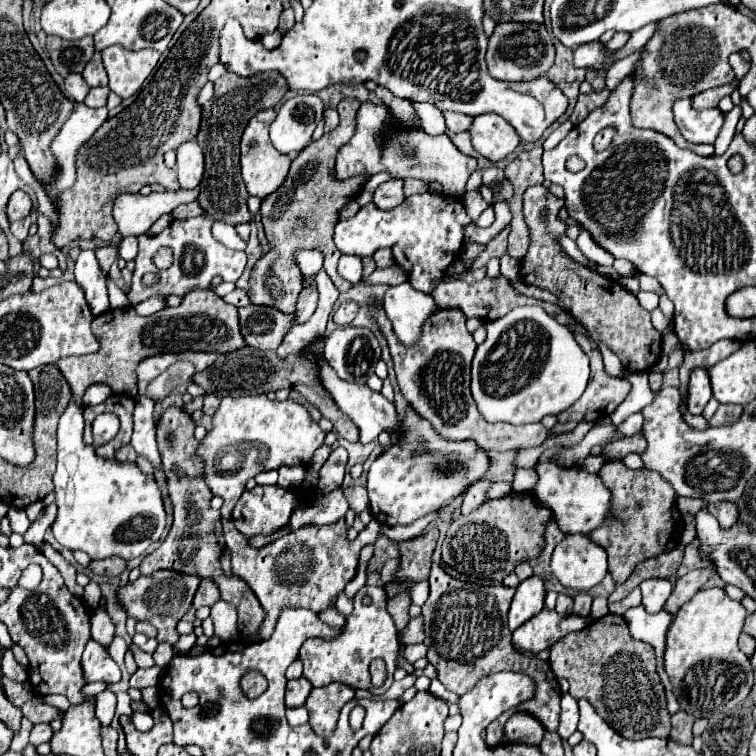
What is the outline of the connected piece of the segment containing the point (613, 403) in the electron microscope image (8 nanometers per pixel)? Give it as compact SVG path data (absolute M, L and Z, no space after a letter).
M573 330L573 334L577 336L575 340L581 344L585 354L589 356L591 378L589 378L585 394L571 408L567 408L567 412L561 412L557 418L559 418L559 422L569 422L569 420L593 422L593 420L611 416L615 412L615 408L629 394L631 384L627 378L615 378L605 372L601 352L599 352L597 344L591 342L591 338L587 336L585 330L583 332Z

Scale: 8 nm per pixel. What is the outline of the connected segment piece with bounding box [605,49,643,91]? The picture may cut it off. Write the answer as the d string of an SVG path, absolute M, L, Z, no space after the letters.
M639 49L623 60L615 62L607 69L605 83L610 91L613 91L634 70L637 60L641 57L641 50L643 49Z

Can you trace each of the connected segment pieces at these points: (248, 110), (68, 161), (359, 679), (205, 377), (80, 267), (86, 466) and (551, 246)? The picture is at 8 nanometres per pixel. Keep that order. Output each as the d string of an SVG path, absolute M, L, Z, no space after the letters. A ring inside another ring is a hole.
M231 72L223 74L215 84L213 98L203 104L203 120L197 134L197 144L203 146L205 154L205 174L199 184L199 206L213 218L227 224L251 222L251 212L247 208L247 188L241 180L239 166L239 142L241 134L253 114L259 110L275 108L287 94L285 78L277 72L263 72L253 78L239 78Z
M77 104L71 118L65 122L61 132L51 144L51 152L59 160L59 174L51 184L51 194L59 194L75 184L75 154L87 138L107 120L107 108L89 108Z
M363 586L355 594L355 608L349 614L345 622L345 632L331 640L319 640L309 638L299 652L299 660L303 662L303 676L317 688L327 686L331 682L343 682L351 688L365 688L373 694L385 694L393 682L393 672L397 668L397 656L399 656L399 632L387 612L387 594L383 594L383 588L377 586ZM369 594L371 604L363 604L363 598ZM375 658L383 658L387 662L387 680L381 688L375 688L369 678L369 664Z
M319 336L311 346L307 346L303 352L297 352L293 356L287 356L287 360L279 358L275 352L263 352L257 348L243 346L235 352L219 354L217 360L205 368L203 372L197 372L193 376L193 382L201 386L207 394L215 394L219 398L225 396L255 396L255 394L267 394L275 392L279 388L289 388L301 392L311 404L315 404L321 414L333 422L333 428L349 442L359 442L359 430L351 422L349 416L339 412L339 406L331 400L331 394L323 388L319 380L319 360L323 358L323 340L325 336Z
M81 250L75 262L75 282L85 290L85 298L94 316L110 307L105 278L99 270L93 250Z
M69 402L57 428L57 470L53 476L57 494L57 518L51 526L55 540L69 550L83 550L91 560L141 556L165 530L165 508L161 490L153 476L143 474L137 464L105 460L83 442L83 406Z
M531 186L523 194L523 212L529 226L531 248L521 260L521 278L527 284L539 286L553 292L569 310L571 316L585 326L595 342L605 342L619 358L625 372L649 370L661 354L661 334L653 328L651 316L633 294L621 284L597 274L591 268L575 264L558 243L559 236L565 235L565 224L557 218L563 200L553 196L545 186ZM543 206L547 218L543 220Z

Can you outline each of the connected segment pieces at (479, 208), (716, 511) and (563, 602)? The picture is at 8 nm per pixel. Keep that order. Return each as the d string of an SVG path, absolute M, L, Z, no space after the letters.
M467 192L467 194L463 196L463 204L465 204L467 214L471 216L473 222L475 222L475 220L479 218L479 214L489 206L489 204L483 200L481 192Z
M717 502L717 504L707 504L707 510L719 520L719 524L723 528L731 528L737 518L739 518L739 512L737 512L737 504L735 502Z
M559 594L555 610L557 610L559 616L569 616L571 610L573 610L573 598L569 598L569 596L565 596L565 594Z

